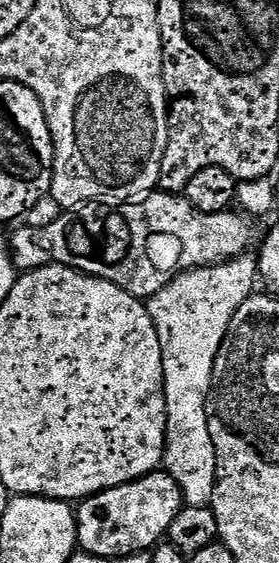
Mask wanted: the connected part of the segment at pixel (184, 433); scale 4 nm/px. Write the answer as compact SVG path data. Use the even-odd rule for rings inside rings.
M237 256L227 262L217 262L214 266L201 266L198 270L190 270L182 274L176 275L169 282L166 288L162 288L147 303L148 315L154 320L156 331L160 337L162 344L162 352L164 353L164 395L166 396L166 408L168 409L168 437L164 440L164 460L163 469L178 484L180 495L184 497L184 506L208 506L212 500L212 493L216 487L216 453L214 452L214 444L210 440L210 428L208 427L208 403L210 401L210 391L212 389L212 369L216 363L216 357L220 351L220 346L229 337L232 330L232 319L241 313L240 305L247 300L255 288L256 282L258 286L258 262L255 257L244 258L245 256Z

